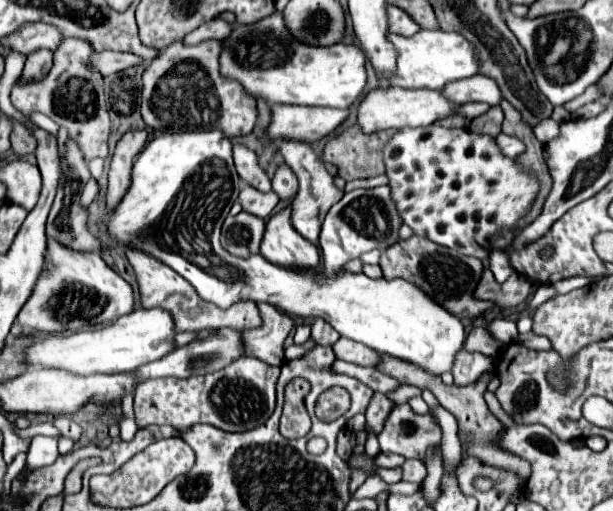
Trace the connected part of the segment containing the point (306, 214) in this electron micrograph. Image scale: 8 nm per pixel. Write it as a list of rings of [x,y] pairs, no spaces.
[[[281,139],[279,141],[279,153],[283,155],[285,165],[297,175],[299,179],[299,193],[291,203],[291,223],[293,227],[305,237],[309,239],[313,245],[319,245],[319,231],[323,225],[323,219],[327,215],[327,211],[331,209],[333,203],[337,203],[343,197],[343,191],[339,191],[333,183],[333,175],[327,171],[325,161],[315,153],[315,149],[305,143],[305,141],[287,141]]]

